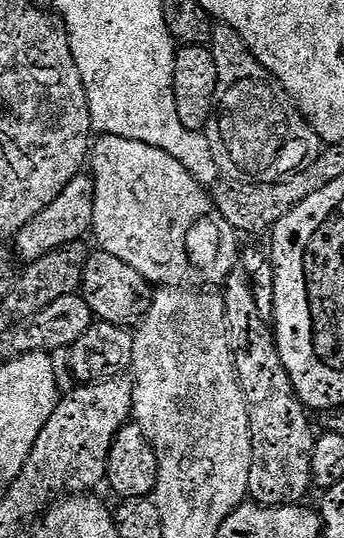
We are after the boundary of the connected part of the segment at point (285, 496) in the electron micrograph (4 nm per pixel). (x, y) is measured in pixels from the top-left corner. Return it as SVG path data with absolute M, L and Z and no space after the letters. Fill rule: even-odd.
M280 368L280 388L264 388L268 396L252 396L256 388L248 388L244 376L239 378L244 397L247 400L247 414L250 418L251 466L249 499L263 508L280 508L282 505L299 505L313 487L313 448L316 432L313 432L309 413L296 397L289 372Z

